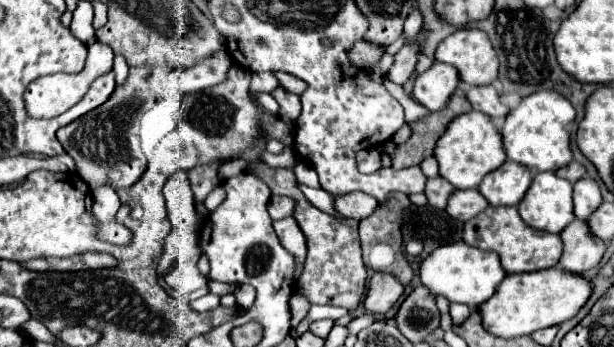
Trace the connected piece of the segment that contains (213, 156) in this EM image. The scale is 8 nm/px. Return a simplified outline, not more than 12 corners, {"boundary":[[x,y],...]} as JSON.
{"boundary":[[250,72],[182,96],[180,144],[150,148],[128,194],[164,218],[176,170],[242,158],[262,162],[266,110]]}

